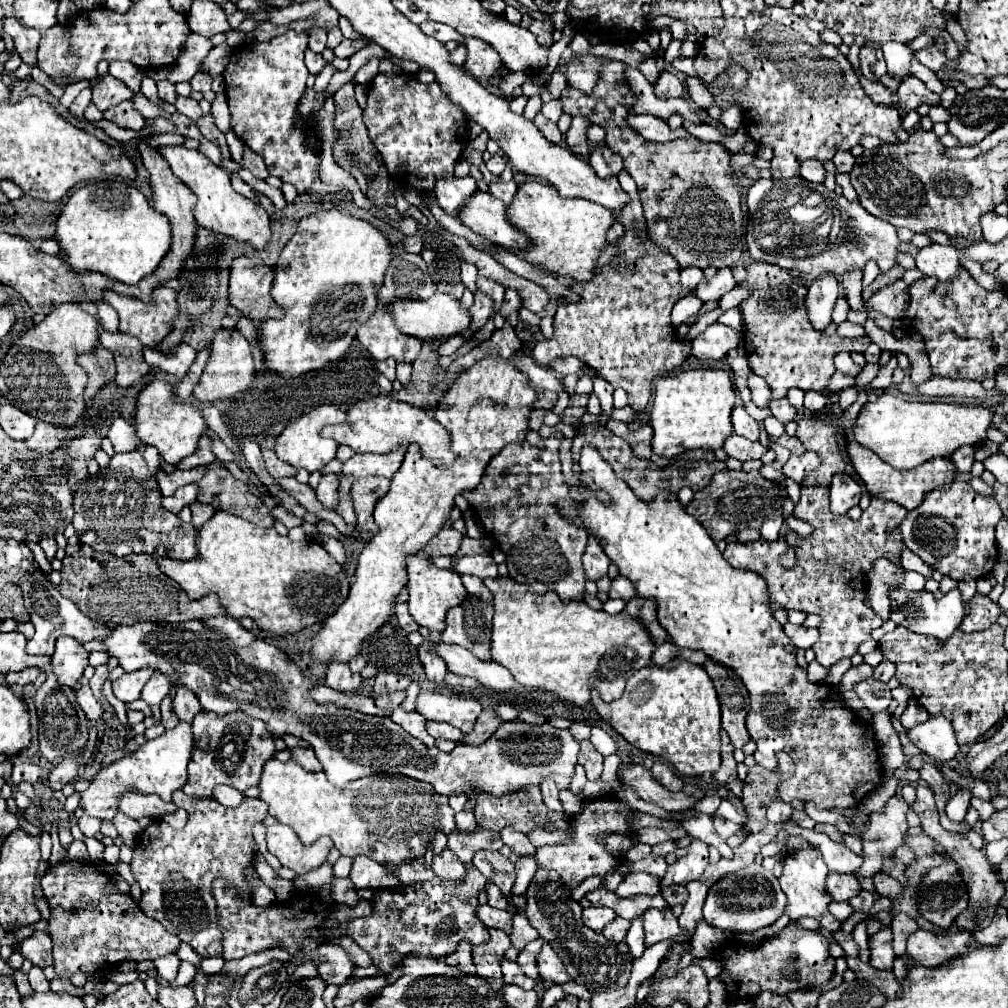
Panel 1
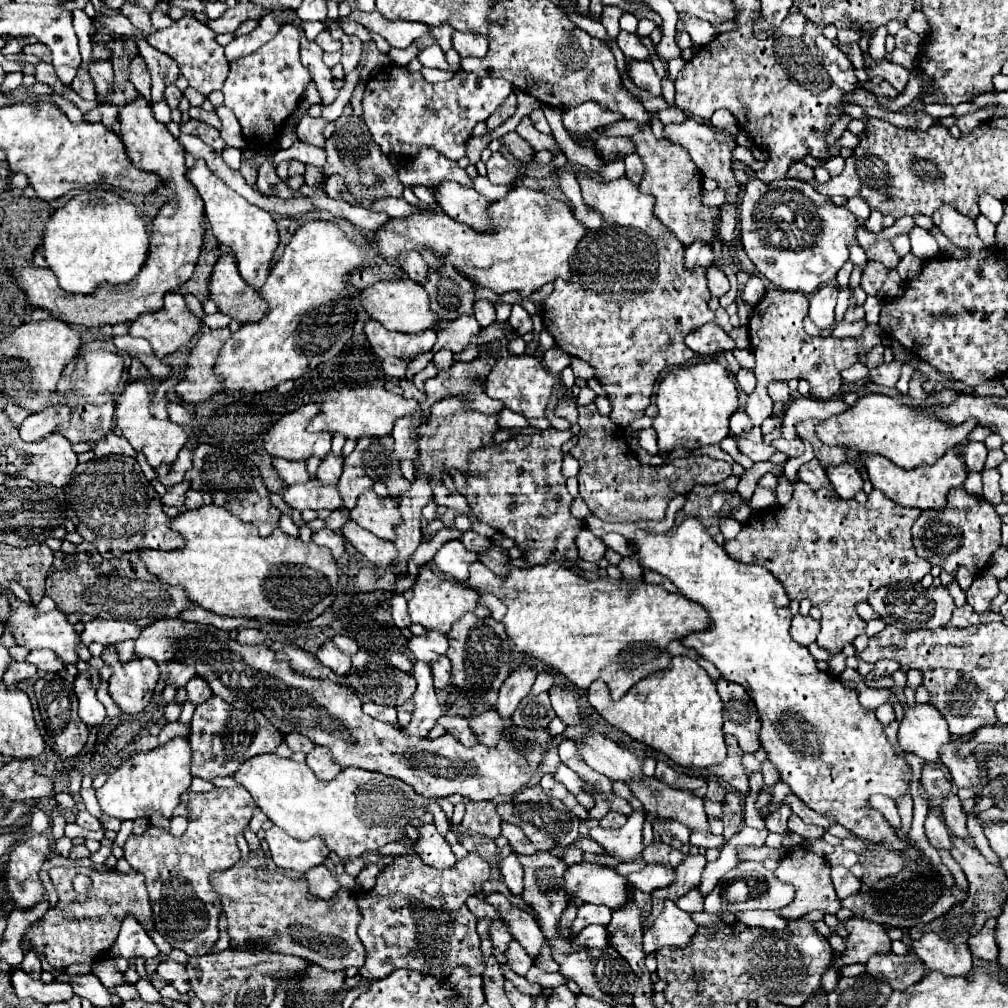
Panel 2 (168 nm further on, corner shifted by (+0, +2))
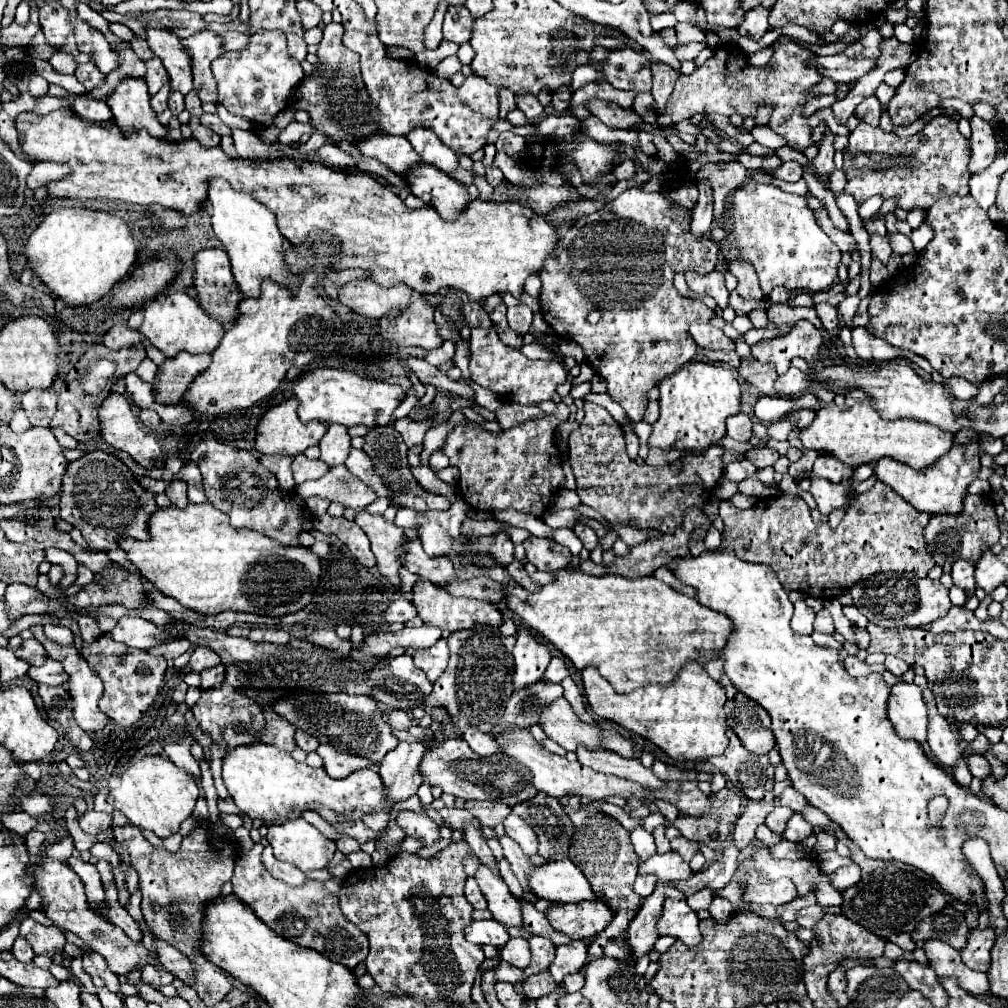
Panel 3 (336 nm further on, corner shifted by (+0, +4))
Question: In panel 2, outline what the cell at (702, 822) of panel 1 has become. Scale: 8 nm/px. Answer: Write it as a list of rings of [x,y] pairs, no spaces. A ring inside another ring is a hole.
[[[645,776],[645,780],[629,782],[629,790],[641,800],[645,812],[657,812],[663,820],[677,820],[689,830],[709,830],[703,800],[689,790],[677,790],[661,780]]]

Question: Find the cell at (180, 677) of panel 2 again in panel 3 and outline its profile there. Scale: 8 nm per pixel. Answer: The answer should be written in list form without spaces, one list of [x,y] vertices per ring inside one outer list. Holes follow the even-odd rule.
[[[197,646],[197,648],[193,650],[193,654],[191,654],[189,668],[191,668],[193,672],[201,672],[203,668],[217,666],[219,662],[221,662],[221,658],[219,658],[213,650],[209,650],[209,648],[205,648],[205,646]]]

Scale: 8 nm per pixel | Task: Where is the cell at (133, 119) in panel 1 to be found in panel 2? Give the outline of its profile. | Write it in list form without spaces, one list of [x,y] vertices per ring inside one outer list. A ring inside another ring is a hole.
[[[99,104],[93,110],[85,112],[83,114],[83,120],[87,120],[87,122],[101,122],[109,130],[113,130],[119,124],[117,122],[117,114],[119,114],[119,108],[117,106],[103,106],[103,104]]]

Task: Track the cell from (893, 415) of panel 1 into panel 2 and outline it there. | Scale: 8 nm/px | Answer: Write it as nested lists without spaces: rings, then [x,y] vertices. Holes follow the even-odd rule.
[[[865,394],[851,408],[817,424],[817,438],[829,446],[841,446],[853,452],[881,454],[901,468],[919,468],[937,462],[947,450],[965,442],[977,422],[967,420],[957,426],[943,424],[933,414],[913,414],[909,406],[901,406],[885,394]]]

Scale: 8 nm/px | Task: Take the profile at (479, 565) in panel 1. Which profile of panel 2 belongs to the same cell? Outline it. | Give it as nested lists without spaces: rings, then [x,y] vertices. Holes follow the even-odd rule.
[[[449,540],[449,542],[445,542],[445,544],[437,550],[437,554],[435,554],[435,558],[433,558],[433,564],[435,564],[441,572],[445,572],[445,574],[449,574],[449,576],[453,576],[453,578],[457,578],[457,580],[465,580],[465,578],[467,578],[469,566],[471,566],[473,562],[477,562],[477,556],[475,556],[473,552],[469,552],[459,540]]]

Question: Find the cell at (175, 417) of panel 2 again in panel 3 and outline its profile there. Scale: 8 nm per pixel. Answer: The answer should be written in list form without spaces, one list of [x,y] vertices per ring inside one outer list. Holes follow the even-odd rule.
[[[146,357],[138,366],[137,370],[135,370],[135,374],[141,378],[141,380],[145,380],[145,382],[149,382],[149,384],[153,384],[155,382],[155,374],[157,374],[158,366],[153,363],[153,360],[149,360]]]

